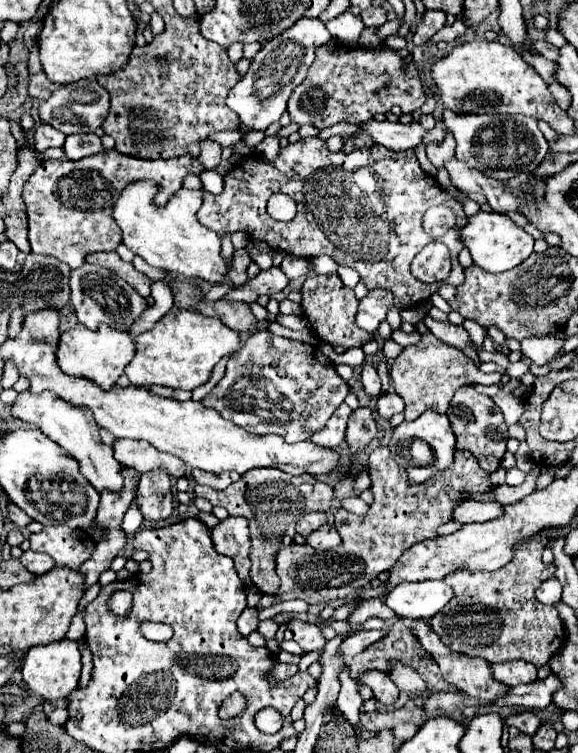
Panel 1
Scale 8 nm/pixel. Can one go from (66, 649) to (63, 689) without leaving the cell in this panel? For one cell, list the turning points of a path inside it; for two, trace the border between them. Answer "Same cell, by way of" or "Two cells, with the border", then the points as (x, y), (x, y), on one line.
Same cell, by way of (57, 666), (62, 683)

